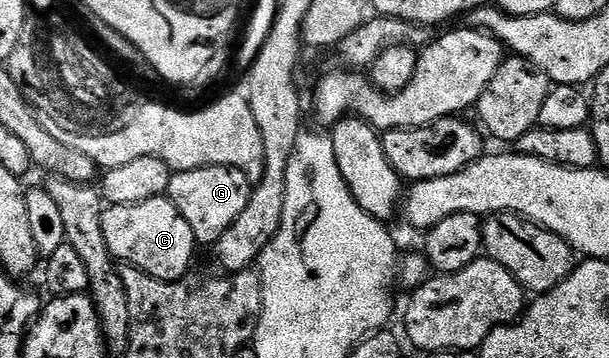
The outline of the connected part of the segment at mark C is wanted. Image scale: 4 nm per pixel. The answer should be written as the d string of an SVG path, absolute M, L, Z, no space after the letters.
M163 196L144 200L140 204L107 205L102 211L104 240L119 263L143 270L162 282L177 282L187 277L196 243L188 220L176 212L170 199Z

